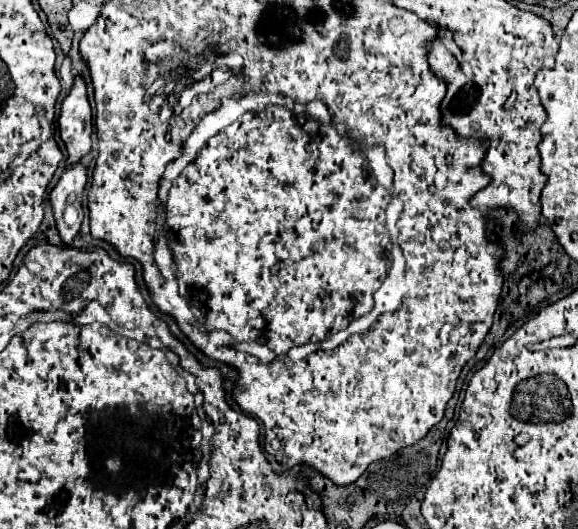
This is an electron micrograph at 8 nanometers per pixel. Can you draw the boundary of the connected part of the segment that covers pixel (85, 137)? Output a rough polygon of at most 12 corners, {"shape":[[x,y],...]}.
{"shape":[[83,76],[61,104],[67,164],[91,150],[91,106]]}

